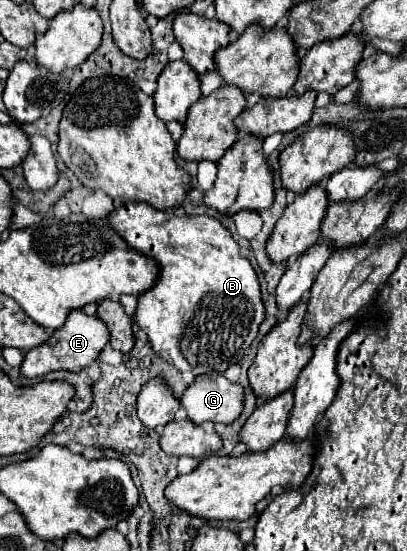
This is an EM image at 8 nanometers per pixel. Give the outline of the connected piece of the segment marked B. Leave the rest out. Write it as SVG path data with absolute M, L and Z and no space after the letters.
M147 203L119 205L109 215L109 223L133 249L155 257L161 267L155 287L137 299L139 305L135 313L135 323L149 335L153 351L167 355L179 371L191 371L195 377L203 373L223 373L229 365L239 363L265 319L265 307L257 273L249 259L241 257L239 245L233 241L229 229L207 215L177 217L173 211L157 211Z

